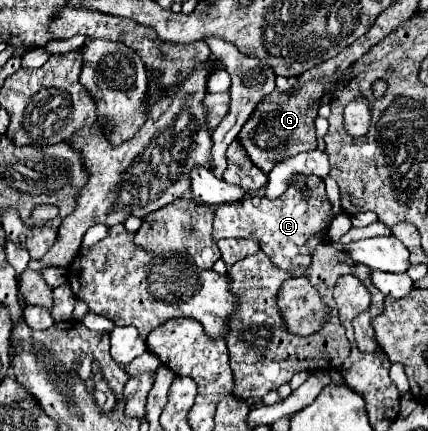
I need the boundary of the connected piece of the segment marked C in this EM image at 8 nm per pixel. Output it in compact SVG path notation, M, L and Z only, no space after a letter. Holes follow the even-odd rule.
M294 175L292 185L278 199L244 199L238 203L220 205L214 213L214 241L226 237L256 237L260 249L276 263L280 269L294 275L294 279L306 279L306 269L310 267L312 255L308 251L308 239L324 233L332 221L332 205L324 191L324 181L320 177ZM308 185L310 195L304 197L300 187Z

